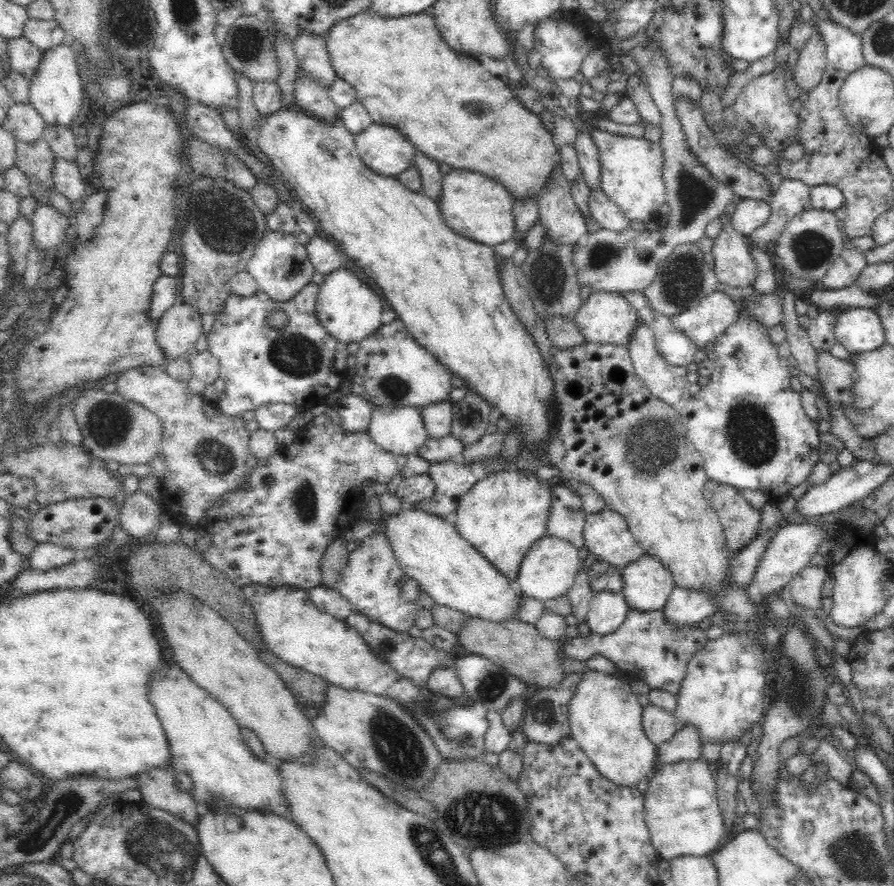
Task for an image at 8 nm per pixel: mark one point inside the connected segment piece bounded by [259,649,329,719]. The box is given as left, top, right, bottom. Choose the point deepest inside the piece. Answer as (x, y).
(309, 690)

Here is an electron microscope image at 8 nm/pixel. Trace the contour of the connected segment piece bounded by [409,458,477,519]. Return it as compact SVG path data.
M458 459L432 463L428 470L435 484L431 497L419 500L410 507L423 510L440 518L452 519L458 503L466 491L477 481L468 464Z

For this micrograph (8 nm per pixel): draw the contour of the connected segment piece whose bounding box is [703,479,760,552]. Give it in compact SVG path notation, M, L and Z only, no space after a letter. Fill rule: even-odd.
M707 479L703 493L720 521L726 550L737 551L760 531L759 513L750 507L741 491Z

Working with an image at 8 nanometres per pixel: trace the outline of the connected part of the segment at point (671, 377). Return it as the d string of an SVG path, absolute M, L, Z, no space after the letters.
M642 322L636 324L627 344L635 374L646 384L654 396L666 404L676 404L685 386L686 368L673 368L657 352L652 330Z

